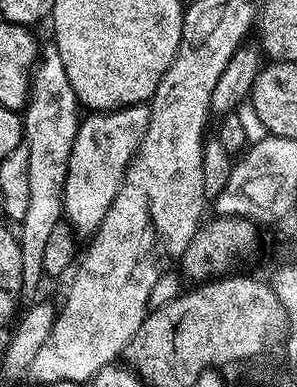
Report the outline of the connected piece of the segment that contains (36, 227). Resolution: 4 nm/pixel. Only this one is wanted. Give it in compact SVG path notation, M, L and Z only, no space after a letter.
M48 42L48 45L41 47L32 68L31 90L22 112L24 143L29 155L29 209L18 226L19 250L22 253L22 285L18 306L23 309L39 301L40 284L45 277L43 251L46 250L51 231L63 221L66 172L69 169L70 150L73 149L73 140L79 128L78 110L80 103L70 86L62 56L56 44Z

